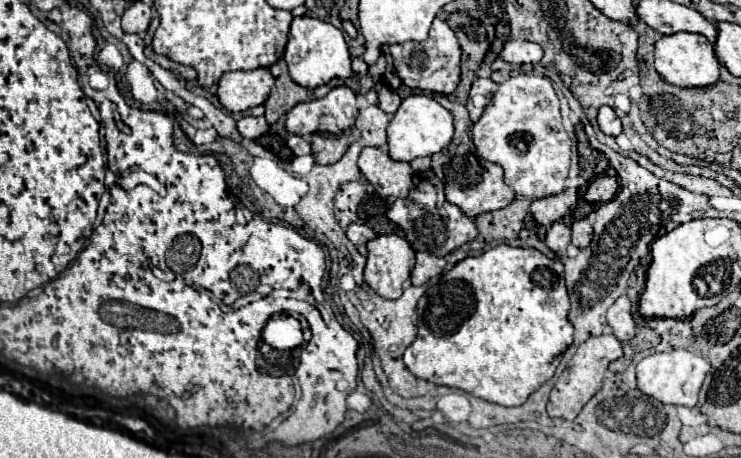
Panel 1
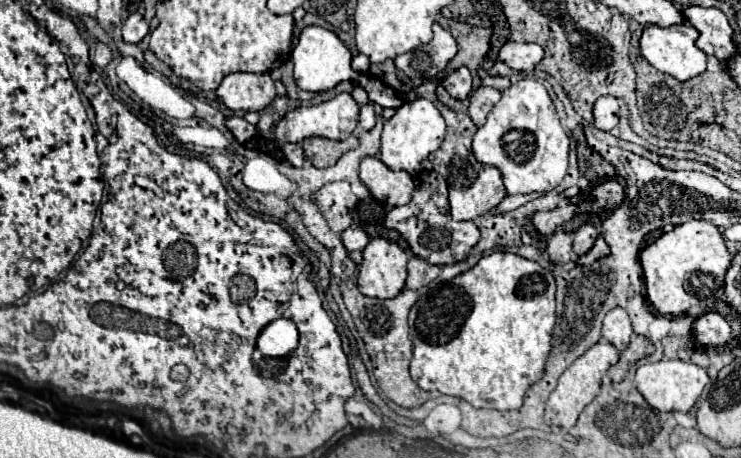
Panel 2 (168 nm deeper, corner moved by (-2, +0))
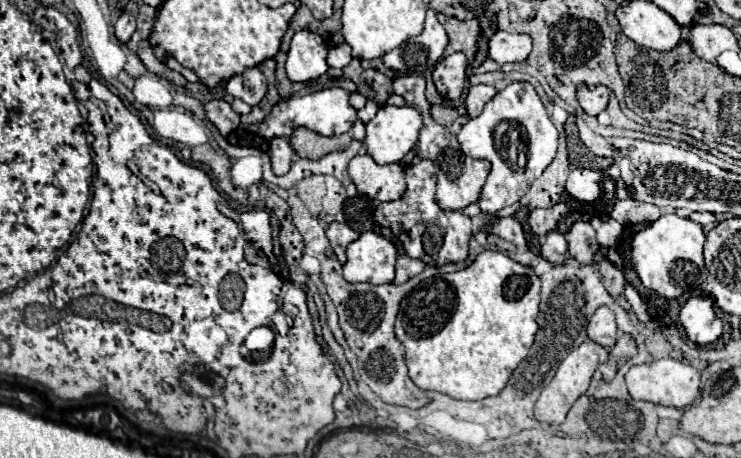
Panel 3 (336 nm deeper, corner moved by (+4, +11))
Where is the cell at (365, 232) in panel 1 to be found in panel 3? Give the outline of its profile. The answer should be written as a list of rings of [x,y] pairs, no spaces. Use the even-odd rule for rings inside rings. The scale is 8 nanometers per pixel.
[[[332,222],[328,228],[326,228],[326,238],[332,246],[332,250],[336,252],[338,260],[344,264],[346,262],[346,246],[350,242],[354,242],[360,234],[354,232],[350,226],[342,224],[342,222]]]

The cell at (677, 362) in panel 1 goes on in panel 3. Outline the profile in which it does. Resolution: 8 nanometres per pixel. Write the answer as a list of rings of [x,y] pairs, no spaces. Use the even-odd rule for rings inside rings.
[[[674,358],[654,360],[642,366],[632,366],[626,374],[626,386],[634,400],[646,400],[662,406],[674,406],[678,410],[690,406],[700,392],[700,372],[690,364],[684,364]]]

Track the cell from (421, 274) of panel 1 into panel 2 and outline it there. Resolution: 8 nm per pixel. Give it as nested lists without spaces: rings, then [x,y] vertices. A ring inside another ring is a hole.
[[[412,257],[408,261],[408,279],[406,279],[406,287],[408,289],[420,289],[424,285],[428,285],[430,281],[434,281],[440,275],[440,267],[438,265],[430,265],[426,259],[422,257]]]

